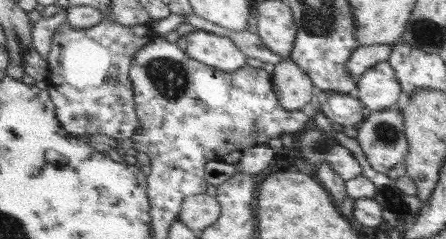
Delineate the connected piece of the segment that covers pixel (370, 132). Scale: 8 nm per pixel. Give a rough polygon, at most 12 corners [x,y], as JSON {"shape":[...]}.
{"shape":[[399,107],[372,111],[356,139],[374,170],[403,164]]}

